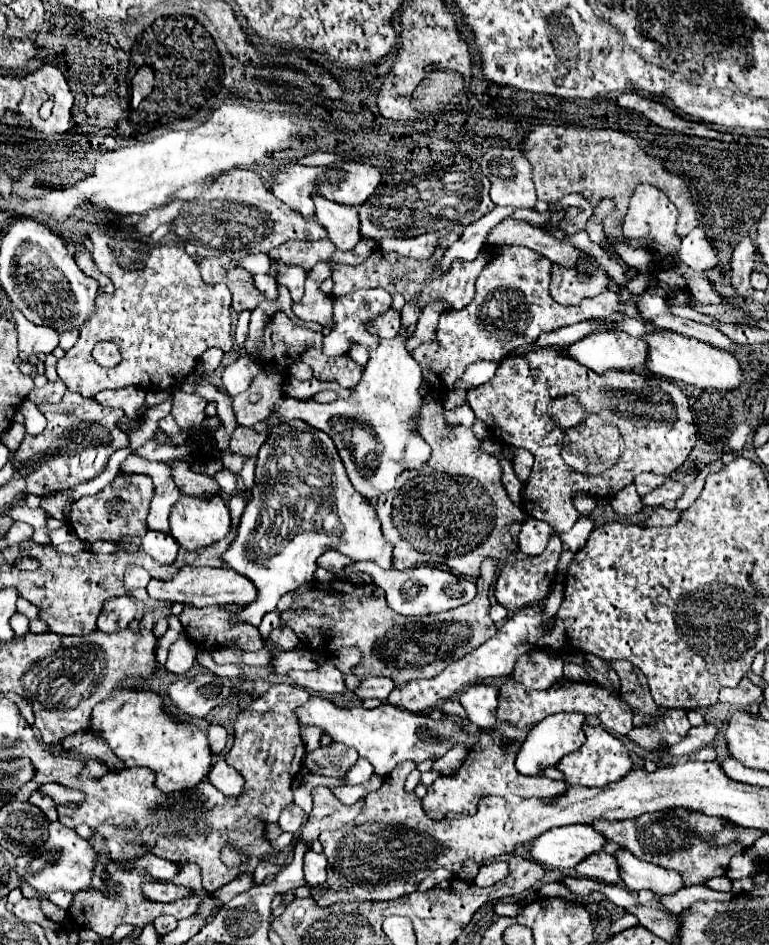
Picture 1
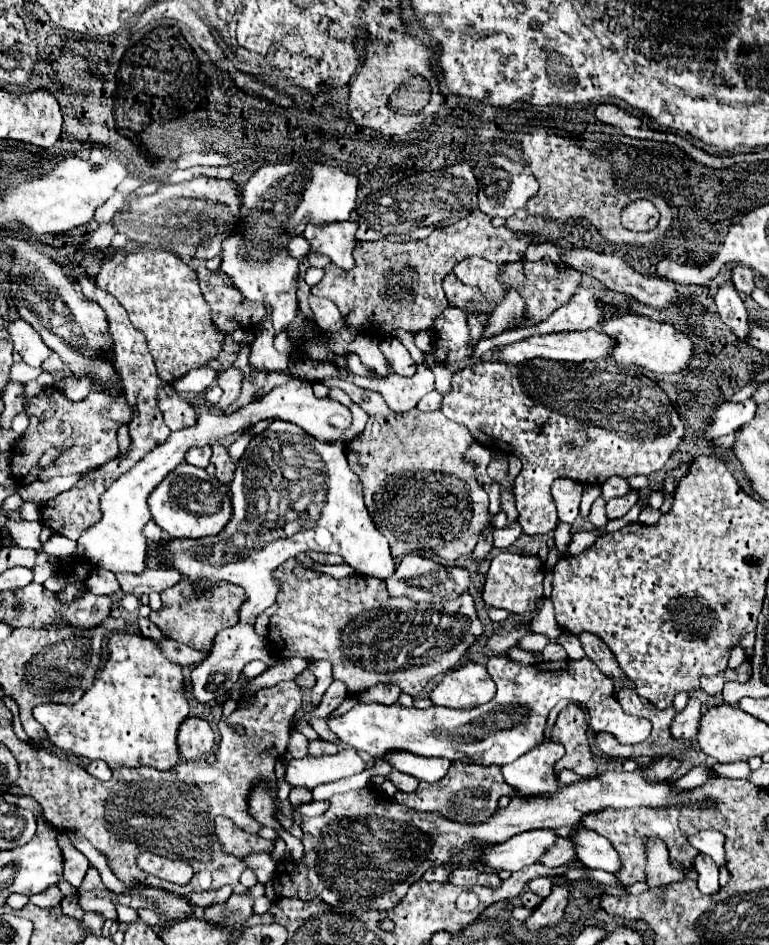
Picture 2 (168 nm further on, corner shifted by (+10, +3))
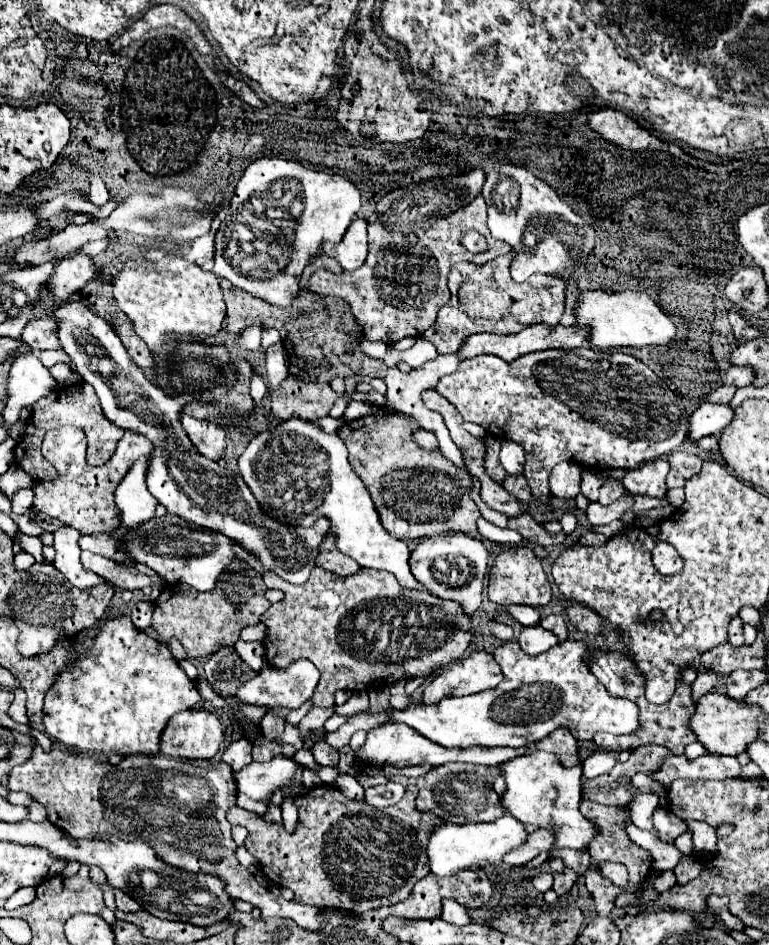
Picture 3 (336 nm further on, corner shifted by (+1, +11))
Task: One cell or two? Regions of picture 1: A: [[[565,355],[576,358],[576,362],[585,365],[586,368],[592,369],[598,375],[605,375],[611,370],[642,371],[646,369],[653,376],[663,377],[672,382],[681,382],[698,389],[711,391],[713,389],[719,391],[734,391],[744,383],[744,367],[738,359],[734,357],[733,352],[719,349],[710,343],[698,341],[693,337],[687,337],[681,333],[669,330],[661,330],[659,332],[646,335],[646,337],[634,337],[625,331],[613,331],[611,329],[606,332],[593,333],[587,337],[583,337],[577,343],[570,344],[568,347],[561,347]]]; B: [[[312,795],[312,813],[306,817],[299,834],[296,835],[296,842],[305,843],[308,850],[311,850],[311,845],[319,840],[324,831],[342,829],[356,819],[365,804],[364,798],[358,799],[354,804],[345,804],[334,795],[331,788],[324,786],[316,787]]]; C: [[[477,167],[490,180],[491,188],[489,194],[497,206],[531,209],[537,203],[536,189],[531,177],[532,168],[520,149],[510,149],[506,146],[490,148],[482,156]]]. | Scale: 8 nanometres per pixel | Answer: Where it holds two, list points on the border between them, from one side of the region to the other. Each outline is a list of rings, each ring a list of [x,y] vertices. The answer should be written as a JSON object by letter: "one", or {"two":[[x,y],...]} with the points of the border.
{"A":{"two":[[643,337],[647,344],[645,368]]},"B":"one","C":"one"}

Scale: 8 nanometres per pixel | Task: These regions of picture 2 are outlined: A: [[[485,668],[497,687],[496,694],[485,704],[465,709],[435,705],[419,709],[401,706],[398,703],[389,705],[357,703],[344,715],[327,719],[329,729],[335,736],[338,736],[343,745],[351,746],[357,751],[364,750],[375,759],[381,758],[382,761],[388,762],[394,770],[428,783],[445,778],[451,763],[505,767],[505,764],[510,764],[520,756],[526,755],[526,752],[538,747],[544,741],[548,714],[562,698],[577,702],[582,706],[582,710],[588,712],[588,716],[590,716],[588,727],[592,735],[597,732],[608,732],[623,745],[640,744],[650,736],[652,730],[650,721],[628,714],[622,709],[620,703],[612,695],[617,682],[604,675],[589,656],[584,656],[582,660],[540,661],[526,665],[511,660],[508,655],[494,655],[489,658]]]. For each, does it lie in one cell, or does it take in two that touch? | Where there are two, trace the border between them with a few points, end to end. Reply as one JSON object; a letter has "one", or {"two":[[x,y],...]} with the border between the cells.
{"A":{"two":[[379,757],[384,752],[395,748],[405,748],[420,755],[446,758],[450,763]]}}

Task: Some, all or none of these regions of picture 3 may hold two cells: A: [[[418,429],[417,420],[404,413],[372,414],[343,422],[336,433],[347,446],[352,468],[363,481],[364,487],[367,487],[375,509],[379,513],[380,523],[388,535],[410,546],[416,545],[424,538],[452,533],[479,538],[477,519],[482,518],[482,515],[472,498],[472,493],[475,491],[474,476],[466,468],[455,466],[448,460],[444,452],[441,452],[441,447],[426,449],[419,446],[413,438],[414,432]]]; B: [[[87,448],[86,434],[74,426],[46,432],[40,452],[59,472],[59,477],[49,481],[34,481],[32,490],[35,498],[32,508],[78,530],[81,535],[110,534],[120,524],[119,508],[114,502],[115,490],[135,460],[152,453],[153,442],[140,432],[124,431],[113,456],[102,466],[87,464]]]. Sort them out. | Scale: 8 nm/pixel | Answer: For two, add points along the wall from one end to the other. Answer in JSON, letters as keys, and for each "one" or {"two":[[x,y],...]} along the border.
{"A":"one","B":"one"}

